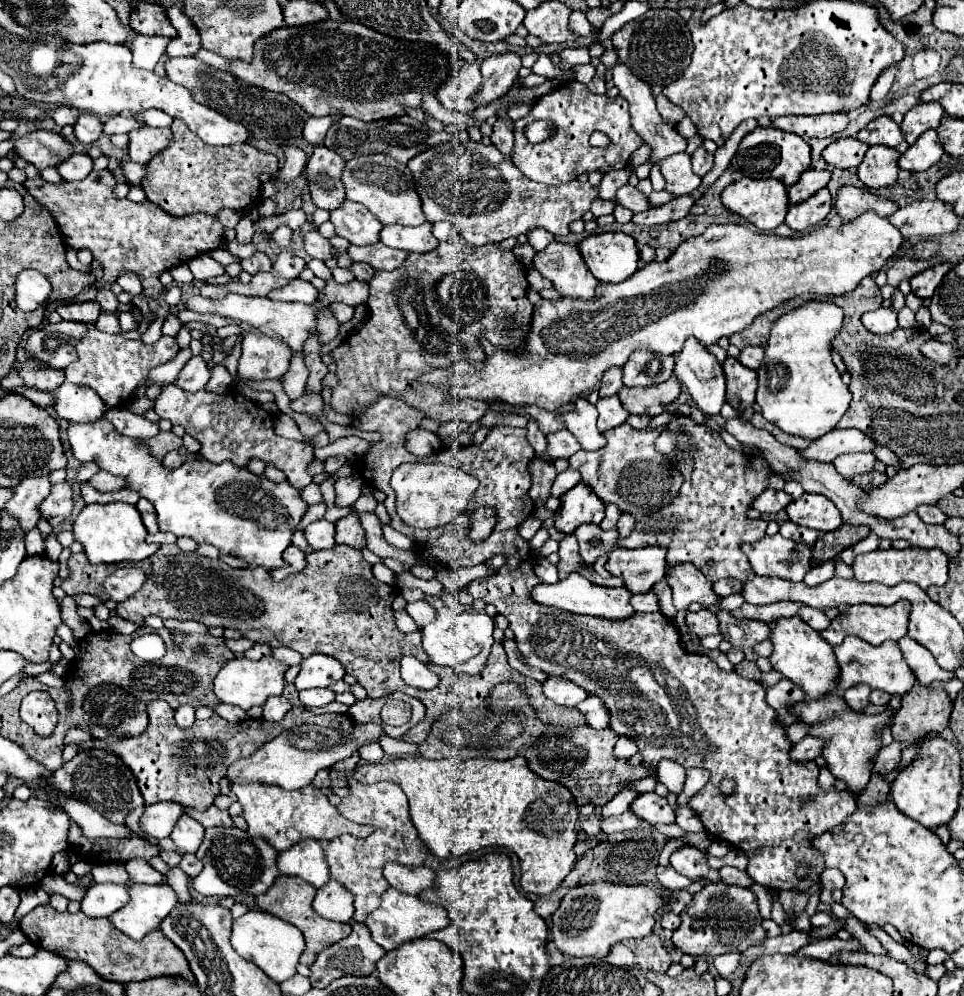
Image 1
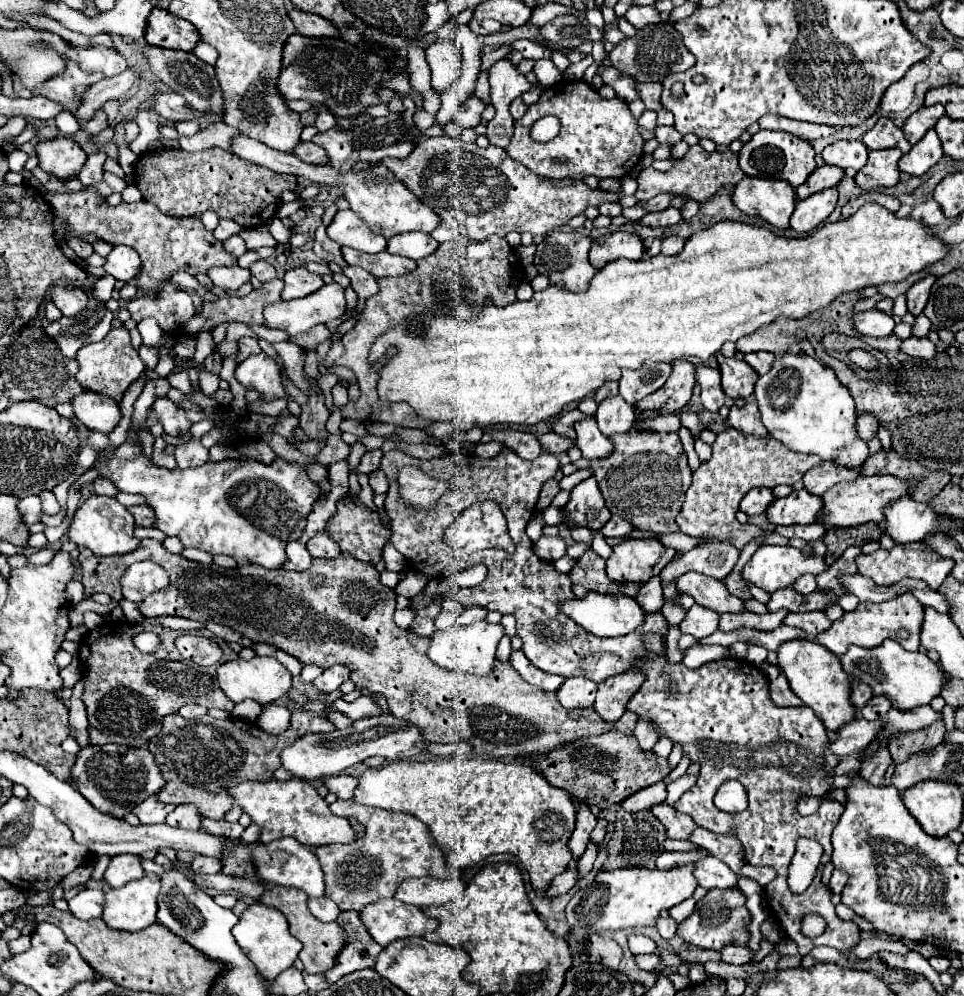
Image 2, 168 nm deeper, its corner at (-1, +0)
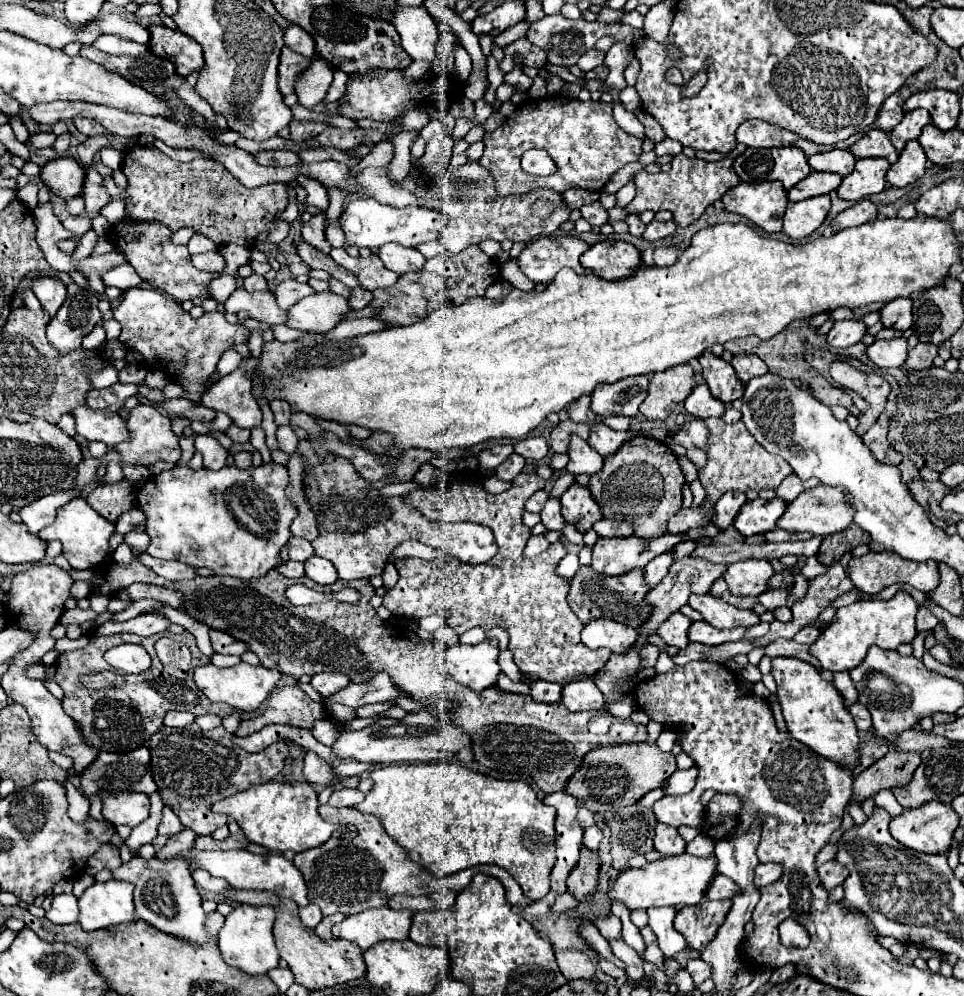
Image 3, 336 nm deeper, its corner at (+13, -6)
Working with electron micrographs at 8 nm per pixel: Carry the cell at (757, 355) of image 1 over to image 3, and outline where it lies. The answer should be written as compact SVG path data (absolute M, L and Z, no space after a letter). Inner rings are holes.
M752 353L734 355L732 367L736 369L736 375L740 377L742 383L748 383L752 377L764 375L768 371L768 367L762 363L762 359L758 355L752 355Z

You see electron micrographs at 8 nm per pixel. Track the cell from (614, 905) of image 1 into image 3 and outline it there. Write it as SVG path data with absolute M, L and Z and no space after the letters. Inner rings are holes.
M690 853L674 855L674 857L664 857L658 861L648 863L642 869L626 869L620 871L608 885L606 899L610 905L616 901L624 903L628 911L638 911L638 909L650 909L650 907L684 907L684 905L696 905L702 901L702 891L708 887L712 881L712 875L716 875L716 859L714 855L710 857L696 857Z

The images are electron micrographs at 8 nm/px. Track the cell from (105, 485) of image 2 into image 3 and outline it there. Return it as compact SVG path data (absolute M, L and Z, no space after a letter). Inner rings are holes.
M126 479L114 485L98 485L94 491L90 491L86 501L102 517L106 517L108 521L116 521L120 513L136 505L136 487Z

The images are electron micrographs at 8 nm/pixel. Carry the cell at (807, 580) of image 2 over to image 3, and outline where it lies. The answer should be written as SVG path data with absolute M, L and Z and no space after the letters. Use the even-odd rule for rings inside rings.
M792 587L768 589L768 591L764 591L762 595L758 595L758 601L760 601L768 611L772 611L772 607L782 607L782 605L786 605L786 601L788 601L788 597L790 597L790 591L792 591Z

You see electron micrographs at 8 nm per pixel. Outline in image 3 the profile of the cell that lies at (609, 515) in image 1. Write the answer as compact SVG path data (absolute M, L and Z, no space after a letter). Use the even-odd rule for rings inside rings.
M600 519L598 523L594 523L594 531L600 537L612 539L612 537L630 537L632 535L632 525L624 523L624 521L606 521Z

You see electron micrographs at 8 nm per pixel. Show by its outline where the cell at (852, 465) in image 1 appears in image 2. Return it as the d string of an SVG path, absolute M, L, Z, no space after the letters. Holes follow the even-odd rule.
M822 463L808 469L802 481L806 491L814 495L824 495L824 491L828 491L838 481L854 481L856 477L858 477L858 469L844 469L836 463Z

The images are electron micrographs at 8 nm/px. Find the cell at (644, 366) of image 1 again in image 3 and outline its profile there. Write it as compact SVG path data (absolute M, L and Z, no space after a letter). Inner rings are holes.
M648 375L626 377L616 383L602 383L592 393L592 411L600 417L638 415L638 407L648 391Z

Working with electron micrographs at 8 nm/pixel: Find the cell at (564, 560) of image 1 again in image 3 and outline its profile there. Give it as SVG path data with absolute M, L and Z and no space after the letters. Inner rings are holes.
M580 567L576 575L570 579L570 593L568 593L570 609L578 615L578 619L582 619L582 623L604 617L624 621L636 629L640 623L644 623L644 617L648 617L648 605L644 603L648 587L642 579L642 573L644 573L642 569L636 569L620 577L606 577L592 571L592 567Z

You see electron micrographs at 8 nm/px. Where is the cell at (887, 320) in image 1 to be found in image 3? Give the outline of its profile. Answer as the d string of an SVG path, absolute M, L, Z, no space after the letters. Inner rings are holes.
M858 319L836 321L828 333L828 343L832 347L850 347L860 343L866 333L868 333L868 327L864 325L864 321L858 321Z

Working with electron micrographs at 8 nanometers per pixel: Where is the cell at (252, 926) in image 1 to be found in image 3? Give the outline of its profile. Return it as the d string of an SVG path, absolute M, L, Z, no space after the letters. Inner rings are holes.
M236 905L234 911L226 917L226 923L218 933L218 947L224 961L248 975L264 975L270 969L278 967L280 955L274 945L272 923L274 923L274 909L270 905L264 907Z

